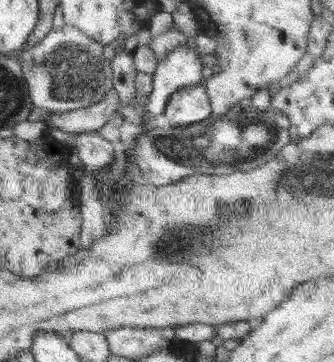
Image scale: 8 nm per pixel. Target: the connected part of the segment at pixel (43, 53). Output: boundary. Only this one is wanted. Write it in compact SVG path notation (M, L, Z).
M72 25L52 29L38 45L20 54L20 63L34 107L45 112L58 113L90 107L106 97L112 88L111 61L104 57L103 45Z

